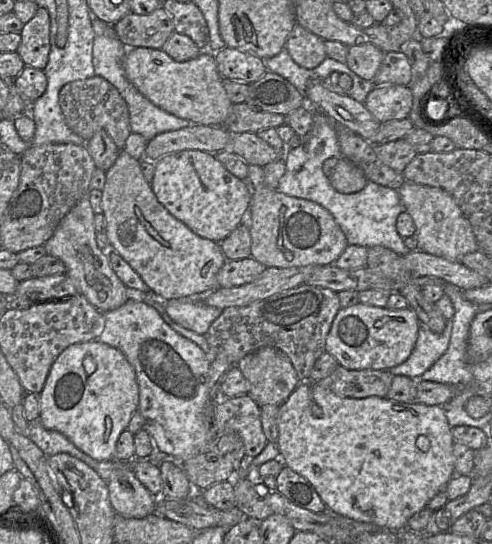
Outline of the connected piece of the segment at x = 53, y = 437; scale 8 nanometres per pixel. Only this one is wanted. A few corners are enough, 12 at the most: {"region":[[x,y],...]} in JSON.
{"region":[[30,421],[25,435],[47,456],[68,453],[96,469],[98,461],[62,433]]}

